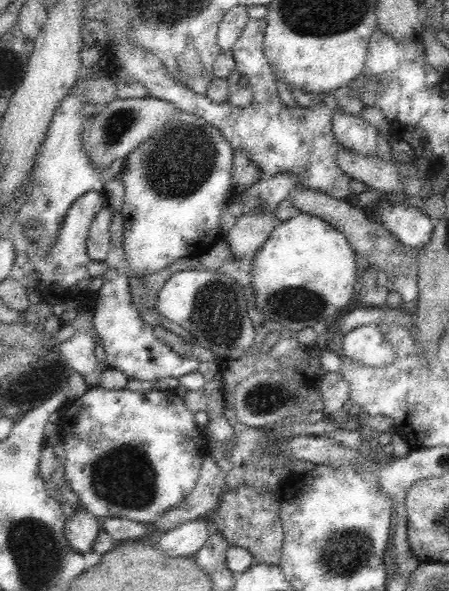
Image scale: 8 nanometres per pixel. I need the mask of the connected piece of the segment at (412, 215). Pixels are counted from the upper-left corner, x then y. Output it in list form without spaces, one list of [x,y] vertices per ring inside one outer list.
[[[402,206],[378,207],[377,210],[380,223],[402,244],[419,250],[431,239],[433,229],[423,211]]]

